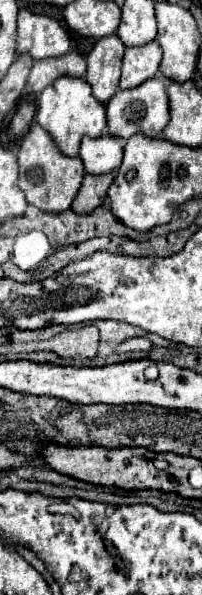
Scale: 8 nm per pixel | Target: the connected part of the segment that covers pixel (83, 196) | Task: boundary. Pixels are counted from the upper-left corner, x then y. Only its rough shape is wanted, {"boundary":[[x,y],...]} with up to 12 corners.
{"boundary":[[114,173],[84,175],[72,203],[74,213],[100,205]]}

